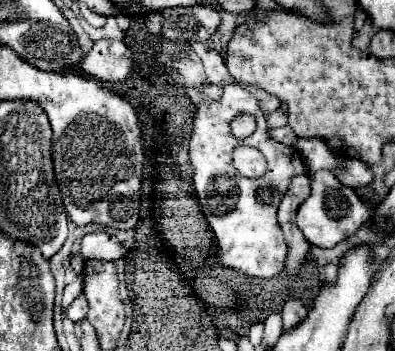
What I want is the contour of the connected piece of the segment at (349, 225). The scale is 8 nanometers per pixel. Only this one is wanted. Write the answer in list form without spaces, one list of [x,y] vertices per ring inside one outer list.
[[[317,170],[311,176],[311,196],[305,200],[305,204],[301,204],[297,212],[297,226],[311,246],[333,248],[341,240],[353,236],[371,218],[371,210],[367,210],[353,188],[343,186],[329,170]]]

